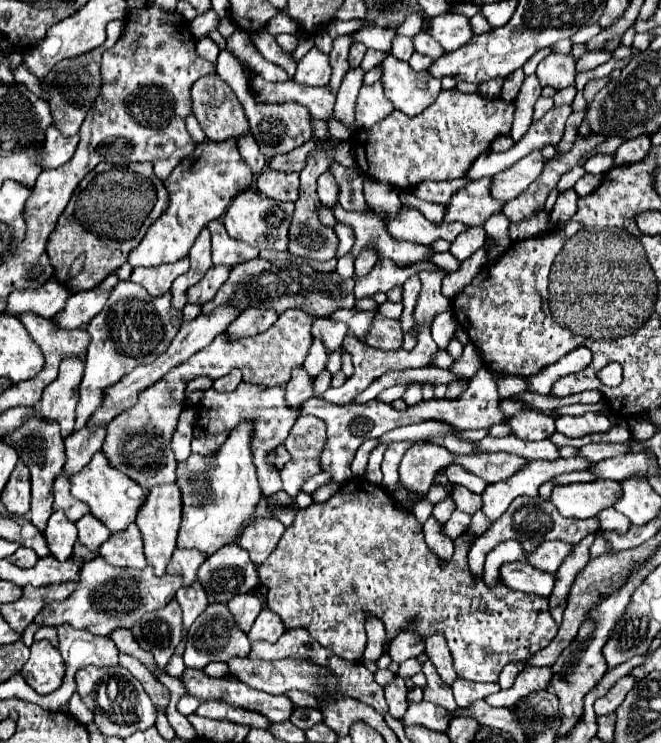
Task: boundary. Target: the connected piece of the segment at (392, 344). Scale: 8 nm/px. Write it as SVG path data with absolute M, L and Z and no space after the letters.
M376 313L372 327L364 339L364 343L372 345L374 349L384 351L398 351L402 347L402 329L398 319L384 319L380 313Z

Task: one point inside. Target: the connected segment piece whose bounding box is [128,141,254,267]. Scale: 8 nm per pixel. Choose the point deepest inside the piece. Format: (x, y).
(201, 188)

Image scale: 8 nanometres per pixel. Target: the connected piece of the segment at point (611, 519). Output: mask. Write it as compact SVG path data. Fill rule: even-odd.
M604 509L600 515L598 515L598 519L600 519L600 525L602 525L602 531L618 531L618 533L626 533L628 531L628 525L630 525L630 521L624 517L624 515L620 515L616 509Z

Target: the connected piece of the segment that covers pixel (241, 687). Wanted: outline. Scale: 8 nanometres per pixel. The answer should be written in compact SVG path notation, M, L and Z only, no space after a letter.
M186 669L180 677L184 681L184 687L186 687L186 695L192 695L196 697L198 701L224 701L232 707L238 707L238 709L248 709L248 711L256 711L260 715L264 715L268 721L272 723L282 723L286 719L290 719L292 715L292 701L286 697L286 695L268 695L264 691L256 691L256 689L250 689L246 687L244 683L240 681L230 681L230 679L214 679L214 677L208 677L204 671L200 669Z

